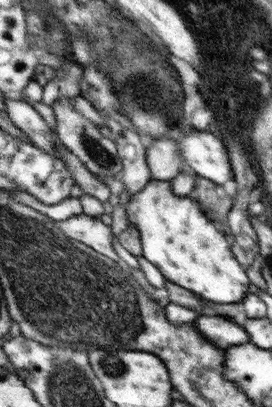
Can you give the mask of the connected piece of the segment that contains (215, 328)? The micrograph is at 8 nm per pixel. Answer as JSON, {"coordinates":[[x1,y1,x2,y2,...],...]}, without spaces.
{"coordinates":[[222,315,199,316,198,326,202,326,202,330,206,330,206,338,210,338,210,342,218,342,218,346,240,346,249,342,249,336,243,325,236,322,226,320]]}

